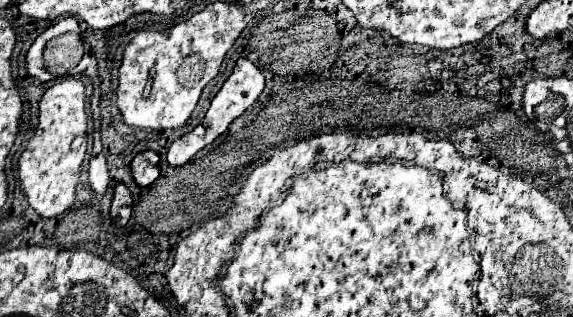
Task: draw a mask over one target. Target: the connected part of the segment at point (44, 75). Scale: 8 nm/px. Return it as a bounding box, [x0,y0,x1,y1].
[27,19,69,81]

